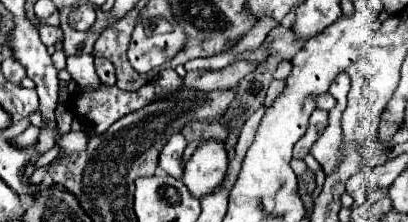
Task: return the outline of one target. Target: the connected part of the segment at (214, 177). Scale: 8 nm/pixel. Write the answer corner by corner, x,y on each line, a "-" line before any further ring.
214,138
208,142
200,142
198,150
194,150
194,154
184,166
182,182
190,188
192,196
200,198
204,194
210,194
212,188
224,180
226,170
226,144

